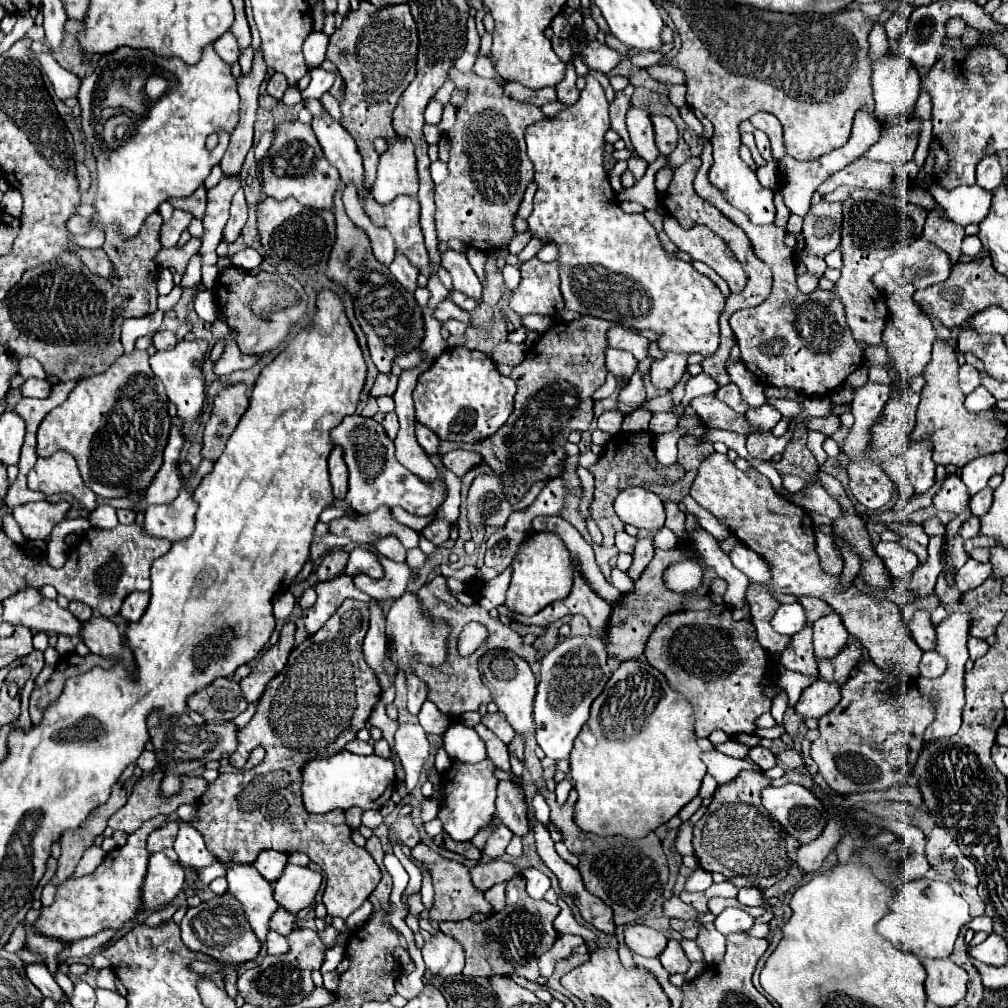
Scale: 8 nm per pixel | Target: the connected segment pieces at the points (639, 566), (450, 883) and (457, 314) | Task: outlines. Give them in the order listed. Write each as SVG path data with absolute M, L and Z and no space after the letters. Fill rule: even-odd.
M642 538L638 540L636 544L636 550L634 550L634 562L628 570L628 576L634 580L638 578L638 574L646 568L646 564L650 562L650 558L654 556L654 538Z
M419 843L418 846L412 848L412 856L424 862L428 866L431 875L434 892L436 892L436 900L434 900L434 916L438 916L438 922L444 920L464 920L470 918L472 914L492 914L494 908L492 904L484 898L484 892L478 890L472 880L470 880L470 870L468 866L456 862L456 860L448 860L444 856L440 856L438 852L434 852L430 846Z
M444 300L444 302L442 302L442 306L438 306L438 310L434 310L434 316L436 316L440 322L446 322L446 320L454 318L454 320L464 322L466 326L470 326L470 324L472 324L472 322L470 322L470 314L468 314L468 312L464 312L462 308L458 308L452 300Z

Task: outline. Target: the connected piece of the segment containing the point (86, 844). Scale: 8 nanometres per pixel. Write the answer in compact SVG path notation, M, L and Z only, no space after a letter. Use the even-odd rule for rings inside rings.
M116 782L112 786L112 794L110 794L108 802L104 802L102 806L98 806L78 828L66 830L60 836L62 854L58 858L58 870L56 870L56 876L54 876L52 884L62 884L64 880L70 878L70 874L74 872L76 864L80 862L84 850L90 848L92 842L94 842L94 838L104 832L108 818L116 810L120 810L126 804L126 800L128 800L128 794L126 794L122 782Z

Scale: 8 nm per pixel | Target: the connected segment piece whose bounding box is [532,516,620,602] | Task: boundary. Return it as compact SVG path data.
M536 516L532 520L532 528L536 532L554 532L556 536L560 536L562 542L566 544L566 548L570 550L570 554L574 554L574 558L578 558L578 564L582 566L582 574L586 574L586 578L590 578L590 586L594 586L594 590L598 590L598 594L606 602L610 602L610 598L618 598L620 592L612 584L606 582L606 578L602 576L602 572L594 560L592 548L570 522L566 522L560 516Z

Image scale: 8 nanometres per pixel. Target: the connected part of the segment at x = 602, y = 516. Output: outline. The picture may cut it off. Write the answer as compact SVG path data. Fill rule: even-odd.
M618 432L618 434L614 434L612 440L606 444L606 450L600 456L600 460L594 466L590 466L590 472L596 478L590 512L592 512L592 518L596 520L596 524L600 526L602 534L604 534L604 540L602 540L604 546L612 546L614 534L624 530L624 522L616 516L616 512L612 508L614 498L624 488L634 486L634 484L644 484L644 482L656 482L656 484L668 484L666 480L678 482L684 476L684 468L680 464L672 464L672 466L658 464L656 456L654 456L654 436L650 432L638 432L638 434Z

